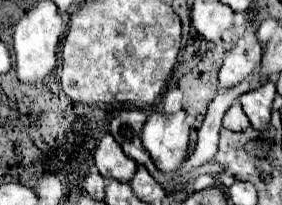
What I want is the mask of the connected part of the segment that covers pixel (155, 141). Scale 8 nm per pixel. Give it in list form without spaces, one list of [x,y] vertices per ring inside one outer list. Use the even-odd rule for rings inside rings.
[[[186,110],[176,114],[152,112],[142,126],[140,140],[150,152],[154,164],[164,172],[172,172],[180,166],[188,152],[190,124],[186,120]]]

